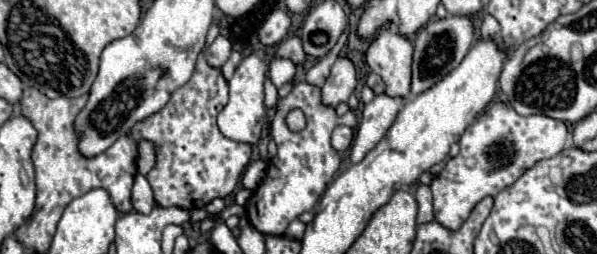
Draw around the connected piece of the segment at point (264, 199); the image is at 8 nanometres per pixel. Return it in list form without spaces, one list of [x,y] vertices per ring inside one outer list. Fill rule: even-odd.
[[[296,82],[292,92],[286,98],[278,100],[278,114],[272,122],[272,140],[278,146],[278,154],[270,160],[264,182],[252,192],[256,218],[250,220],[250,224],[254,224],[258,232],[280,236],[284,234],[288,224],[296,220],[302,212],[314,210],[320,196],[324,194],[324,188],[334,178],[340,166],[340,154],[330,144],[334,120],[336,126],[344,124],[344,118],[336,116],[334,108],[322,104],[320,88],[308,82]],[[292,108],[300,108],[306,114],[306,128],[302,132],[290,132],[284,122],[284,116]]]

